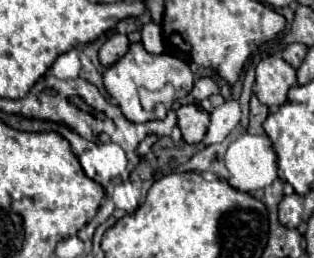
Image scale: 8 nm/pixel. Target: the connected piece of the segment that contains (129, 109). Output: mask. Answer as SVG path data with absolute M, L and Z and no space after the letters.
M131 43L129 51L111 67L105 69L105 75L103 75L103 83L105 83L105 89L107 93L119 103L123 115L133 121L133 123L143 123L143 121L151 121L151 119L161 119L165 117L167 113L167 107L165 105L157 105L157 109L153 113L147 113L143 107L141 107L141 101L139 101L139 95L137 95L137 89L139 87L145 87L149 91L157 91L161 89L165 83L171 83L177 91L177 97L185 97L191 87L193 87L193 73L189 69L189 65L185 61L181 61L179 57L173 57L169 53L161 53L161 55L151 55L145 51L143 43Z

